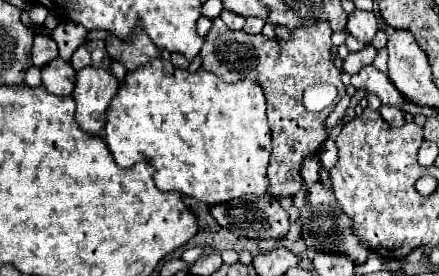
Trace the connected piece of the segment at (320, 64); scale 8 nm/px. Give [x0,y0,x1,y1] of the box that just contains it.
[200,18,346,198]

